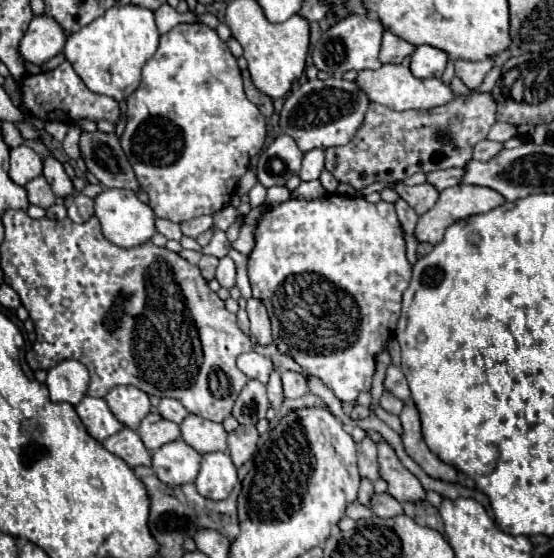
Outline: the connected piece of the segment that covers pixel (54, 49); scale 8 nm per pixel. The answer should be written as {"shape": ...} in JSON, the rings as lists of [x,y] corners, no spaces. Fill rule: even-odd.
{"shape":[[[34,16],[26,36],[20,42],[20,54],[26,62],[42,64],[62,52],[66,38],[68,32],[52,16]]]}

